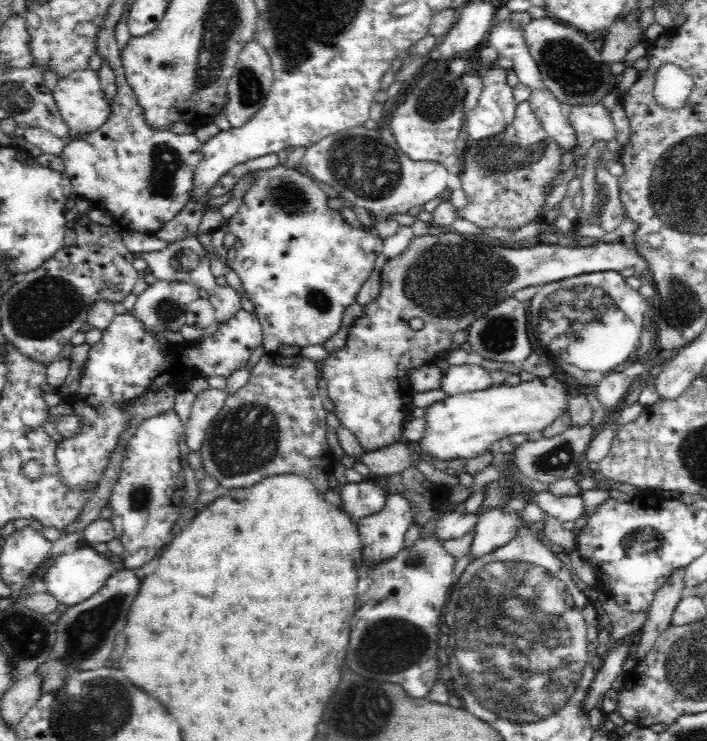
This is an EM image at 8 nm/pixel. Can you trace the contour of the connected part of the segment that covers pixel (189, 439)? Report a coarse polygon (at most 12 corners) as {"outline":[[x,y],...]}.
{"outline":[[210,387],[196,394],[185,426],[190,452],[202,440],[228,398]]}

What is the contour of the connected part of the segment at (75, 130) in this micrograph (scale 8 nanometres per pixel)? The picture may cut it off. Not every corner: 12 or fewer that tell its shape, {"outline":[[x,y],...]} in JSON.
{"outline":[[93,70],[59,78],[51,92],[70,136],[111,115]]}

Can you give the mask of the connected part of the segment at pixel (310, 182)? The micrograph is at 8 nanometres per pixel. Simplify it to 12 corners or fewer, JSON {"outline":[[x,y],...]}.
{"outline":[[278,164],[225,232],[264,353],[324,344],[382,253]]}

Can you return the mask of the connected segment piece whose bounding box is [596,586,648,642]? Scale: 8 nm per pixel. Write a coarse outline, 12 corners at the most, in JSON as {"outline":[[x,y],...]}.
{"outline":[[597,586],[596,601],[611,621],[610,639],[623,640],[642,627],[648,610],[631,613]]}

